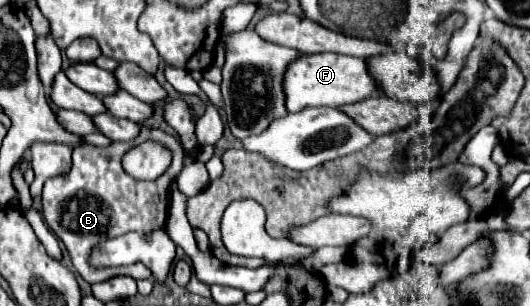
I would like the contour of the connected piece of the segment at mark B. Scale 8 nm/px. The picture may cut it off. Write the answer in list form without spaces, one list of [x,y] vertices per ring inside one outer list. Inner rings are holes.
[[[138,123],[140,133],[134,137],[134,141],[118,141],[110,143],[108,147],[96,147],[82,143],[74,147],[72,155],[72,169],[62,177],[50,177],[44,183],[42,191],[42,205],[44,205],[44,219],[46,225],[60,237],[60,241],[66,245],[68,255],[76,267],[76,271],[82,275],[88,283],[102,283],[114,277],[132,277],[136,281],[148,279],[152,273],[144,263],[136,263],[132,267],[118,267],[118,269],[102,269],[96,271],[86,263],[86,257],[90,249],[108,237],[118,237],[130,231],[136,231],[140,235],[148,235],[156,229],[166,227],[168,217],[168,189],[178,179],[182,167],[184,167],[184,151],[180,141],[154,127],[146,127],[144,123]],[[136,139],[142,143],[144,139],[160,139],[170,151],[172,151],[172,167],[166,171],[166,175],[160,177],[156,183],[136,183],[134,179],[128,179],[120,167],[120,155],[128,147],[136,145]]]

